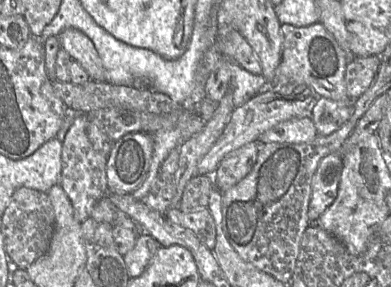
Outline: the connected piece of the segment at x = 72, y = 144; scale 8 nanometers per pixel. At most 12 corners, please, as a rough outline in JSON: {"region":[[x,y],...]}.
{"region":[[77,114],[62,142],[61,185],[84,222],[108,194],[108,156]]}

